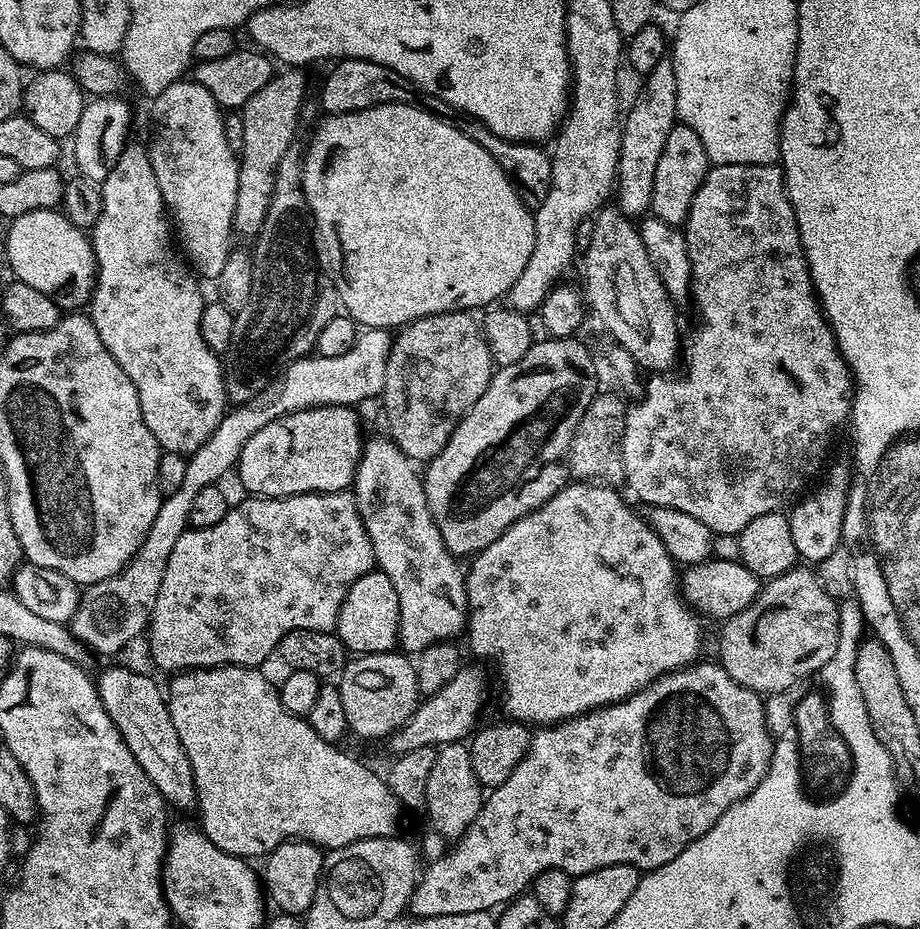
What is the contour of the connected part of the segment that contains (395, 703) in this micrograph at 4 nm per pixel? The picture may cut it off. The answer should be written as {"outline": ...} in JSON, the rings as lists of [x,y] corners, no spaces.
{"outline":[[[396,650],[369,652],[349,659],[339,673],[338,687],[346,710],[347,731],[364,740],[383,741],[397,732],[412,717],[422,696],[416,681],[415,663]]]}

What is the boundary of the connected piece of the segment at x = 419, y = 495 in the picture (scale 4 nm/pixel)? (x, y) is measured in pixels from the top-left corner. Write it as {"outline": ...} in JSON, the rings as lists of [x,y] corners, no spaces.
{"outline":[[[376,436],[373,440],[371,437],[365,443],[364,453],[360,455],[360,461],[356,467],[354,495],[360,517],[374,546],[376,568],[384,572],[386,578],[394,582],[394,590],[398,590],[399,647],[405,653],[412,654],[421,648],[428,648],[431,644],[455,641],[457,639],[455,636],[459,632],[461,635],[467,629],[468,581],[465,569],[463,567],[460,569],[461,561],[453,556],[442,542],[442,534],[426,502],[426,490],[417,465],[391,438],[381,436]]]}

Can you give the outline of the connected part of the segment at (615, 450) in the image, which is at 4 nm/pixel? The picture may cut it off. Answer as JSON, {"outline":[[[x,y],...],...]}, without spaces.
{"outline":[[[599,391],[579,423],[571,442],[566,461],[569,475],[578,482],[621,485],[625,479],[625,462],[622,458],[622,438],[625,436],[627,403],[614,392]]]}

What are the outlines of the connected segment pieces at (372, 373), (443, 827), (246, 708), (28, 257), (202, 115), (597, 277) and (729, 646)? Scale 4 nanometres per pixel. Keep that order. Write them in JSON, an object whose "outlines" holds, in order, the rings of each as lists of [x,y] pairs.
{"outlines":[[[[364,328],[357,335],[351,347],[346,350],[346,354],[338,354],[338,358],[326,358],[319,354],[309,354],[302,357],[301,360],[295,360],[295,362],[283,369],[273,379],[272,383],[266,386],[266,390],[262,390],[262,394],[258,394],[253,400],[245,404],[229,407],[218,422],[214,434],[210,434],[210,438],[206,438],[206,442],[202,442],[202,446],[198,446],[198,450],[187,457],[186,478],[182,481],[182,486],[178,486],[178,490],[174,490],[174,494],[164,496],[161,499],[158,506],[158,514],[154,514],[154,522],[150,526],[150,534],[146,534],[142,546],[137,550],[132,561],[118,574],[114,574],[97,584],[89,584],[83,589],[80,604],[76,607],[76,612],[72,615],[70,621],[73,636],[85,648],[93,653],[101,652],[104,656],[112,656],[115,652],[122,651],[135,636],[143,637],[152,619],[152,611],[154,610],[154,602],[158,598],[158,590],[162,586],[162,574],[166,574],[166,562],[170,558],[170,550],[174,550],[180,535],[187,532],[190,527],[188,523],[190,505],[194,503],[196,495],[202,490],[206,490],[206,486],[211,484],[219,485],[221,483],[220,479],[231,468],[233,471],[239,465],[242,446],[246,446],[249,438],[254,434],[258,434],[258,430],[262,426],[274,422],[278,416],[287,416],[290,412],[301,412],[307,408],[320,408],[325,404],[332,406],[360,406],[363,400],[372,400],[375,396],[377,399],[386,386],[386,366],[392,353],[393,339],[393,333],[387,328]]],[[[442,744],[436,748],[434,766],[430,769],[430,778],[426,778],[426,798],[424,808],[440,836],[459,838],[472,825],[486,799],[485,789],[474,774],[470,762],[469,745]]],[[[222,664],[218,668],[193,668],[181,671],[171,677],[172,685],[167,685],[166,699],[170,718],[174,722],[174,730],[178,730],[178,739],[190,758],[190,766],[196,783],[196,808],[200,812],[199,827],[204,836],[218,846],[226,854],[253,858],[252,856],[267,857],[268,853],[275,850],[279,844],[285,844],[287,840],[309,840],[321,850],[333,848],[344,848],[366,838],[382,838],[383,836],[395,836],[401,830],[400,812],[402,805],[399,798],[390,790],[387,779],[380,776],[372,768],[367,768],[360,760],[355,760],[348,752],[343,752],[342,747],[335,743],[320,738],[315,730],[308,724],[307,719],[302,716],[290,714],[286,706],[282,706],[280,693],[275,683],[271,684],[266,677],[260,673],[259,667],[242,668],[238,664]]],[[[39,208],[38,210],[32,210],[26,214],[15,217],[11,221],[12,224],[8,228],[8,264],[12,267],[12,272],[17,281],[26,286],[34,286],[34,290],[40,291],[41,294],[46,294],[46,298],[50,298],[58,307],[62,310],[80,310],[80,308],[89,303],[92,299],[92,292],[96,289],[96,255],[92,249],[92,241],[89,233],[85,229],[79,228],[74,222],[67,219],[63,211],[53,210],[50,208]]],[[[188,78],[171,83],[162,94],[153,97],[151,104],[154,132],[152,142],[148,144],[149,156],[165,209],[173,218],[179,247],[199,277],[219,279],[226,259],[232,253],[230,240],[234,237],[233,214],[240,181],[239,157],[226,138],[223,109],[204,86]]],[[[605,206],[596,213],[591,225],[592,237],[590,246],[583,249],[584,284],[582,292],[586,297],[587,307],[604,323],[604,328],[616,339],[615,343],[625,348],[636,359],[641,369],[649,368],[652,374],[664,374],[677,367],[682,356],[682,336],[676,325],[677,305],[668,297],[668,291],[662,286],[658,274],[654,274],[654,266],[650,266],[650,258],[646,258],[646,246],[642,246],[640,229],[629,217],[620,213],[615,206]]],[[[797,566],[774,579],[760,589],[758,598],[746,610],[739,611],[721,625],[718,642],[718,662],[739,685],[754,690],[761,696],[781,693],[798,683],[803,683],[811,673],[822,666],[823,654],[834,654],[837,650],[839,605],[821,588],[815,573],[806,566]]]]}

